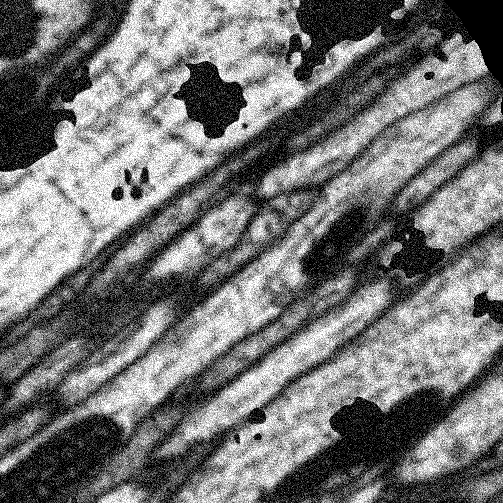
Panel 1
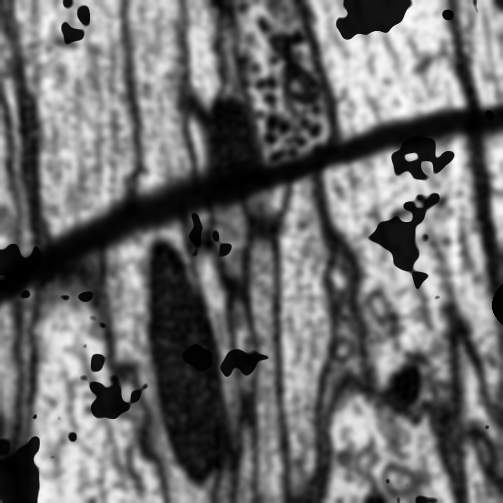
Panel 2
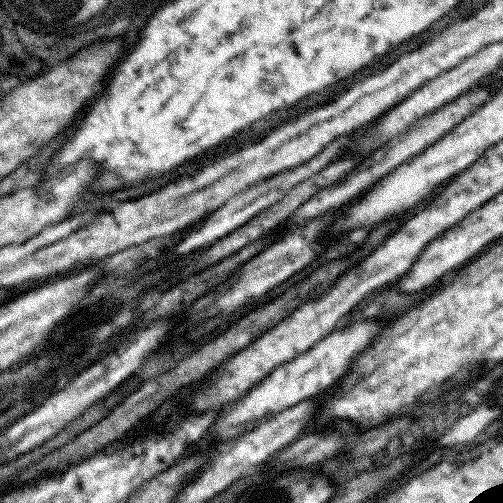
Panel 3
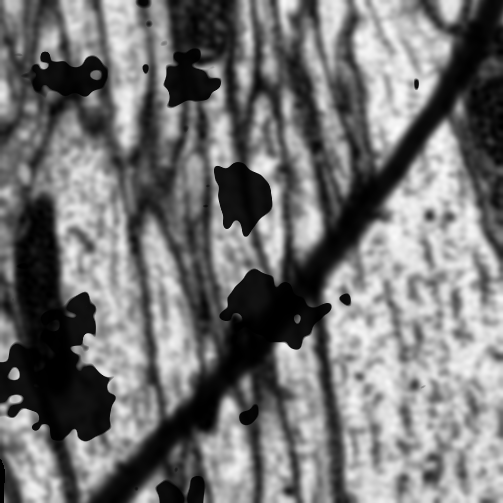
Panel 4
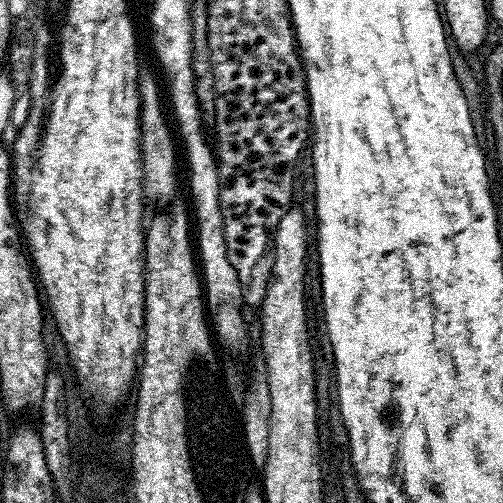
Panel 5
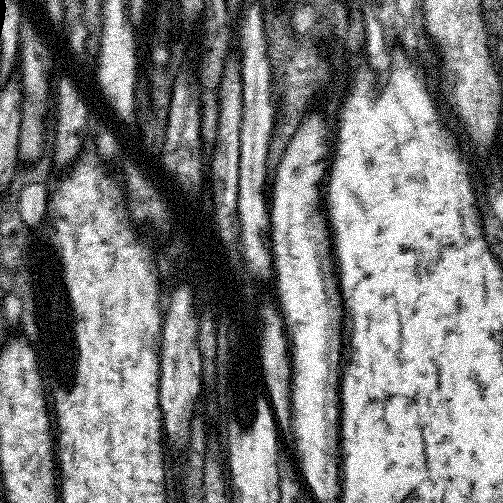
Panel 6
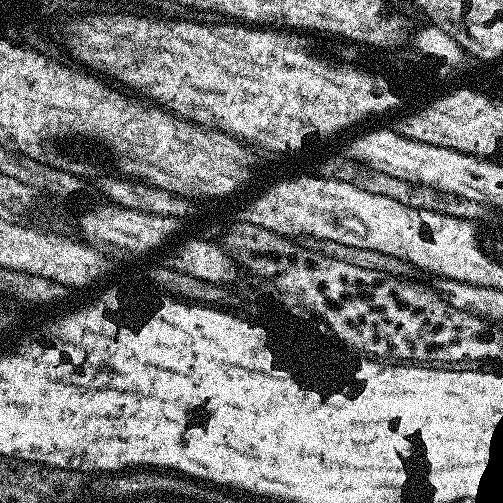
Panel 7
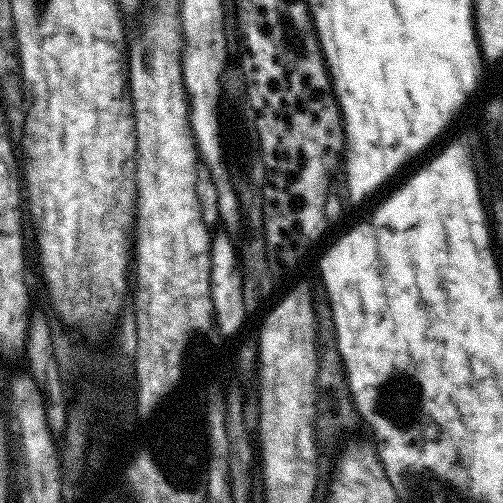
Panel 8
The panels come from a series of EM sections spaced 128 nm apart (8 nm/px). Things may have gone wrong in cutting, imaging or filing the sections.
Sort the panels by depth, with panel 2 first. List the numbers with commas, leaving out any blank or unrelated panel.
2, 8, 5, 7, 1, 4, 6, 3

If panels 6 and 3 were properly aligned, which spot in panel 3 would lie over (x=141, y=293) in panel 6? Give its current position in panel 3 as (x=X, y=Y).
(x=376, y=345)

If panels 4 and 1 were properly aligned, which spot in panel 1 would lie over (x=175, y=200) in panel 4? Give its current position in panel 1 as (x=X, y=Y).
(x=249, y=356)

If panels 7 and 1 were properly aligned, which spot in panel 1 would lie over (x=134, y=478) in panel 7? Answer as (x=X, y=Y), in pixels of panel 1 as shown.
(x=113, y=14)

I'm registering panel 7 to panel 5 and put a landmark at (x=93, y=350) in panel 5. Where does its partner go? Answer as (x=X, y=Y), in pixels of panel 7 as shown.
(x=223, y=67)

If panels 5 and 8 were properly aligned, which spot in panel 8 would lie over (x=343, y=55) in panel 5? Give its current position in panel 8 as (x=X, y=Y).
(x=371, y=67)

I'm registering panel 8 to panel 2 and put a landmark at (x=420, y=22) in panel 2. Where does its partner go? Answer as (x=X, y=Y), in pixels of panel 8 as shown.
(x=433, y=19)

